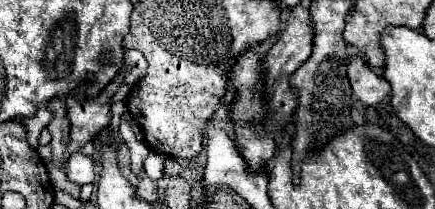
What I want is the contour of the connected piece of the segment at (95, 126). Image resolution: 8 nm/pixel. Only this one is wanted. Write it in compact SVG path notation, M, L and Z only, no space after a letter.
M119 73L97 97L91 101L81 103L79 99L67 97L69 107L69 121L71 121L71 141L69 141L69 153L79 151L81 145L85 145L89 139L93 139L101 129L105 129L111 121L111 99L117 93L117 89L123 85L125 75Z

